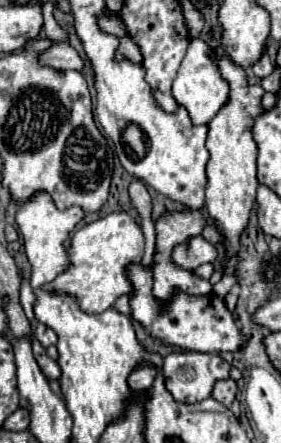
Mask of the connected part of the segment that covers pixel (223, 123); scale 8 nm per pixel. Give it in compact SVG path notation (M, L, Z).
M212 49L216 55L216 65L220 69L222 79L228 83L230 93L224 107L216 113L216 117L208 123L208 139L206 149L210 151L210 159L206 165L206 209L210 217L214 217L218 229L224 233L224 245L232 255L226 263L226 273L234 273L236 269L236 251L238 251L238 237L248 223L250 209L256 203L256 141L252 137L252 125L258 115L264 113L262 109L262 95L264 89L259 84L250 85L246 71L238 67L230 57L222 57Z

